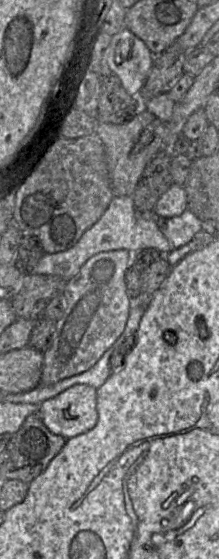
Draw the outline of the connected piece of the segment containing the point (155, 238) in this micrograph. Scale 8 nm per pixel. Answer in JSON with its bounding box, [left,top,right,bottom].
[32,196,202,281]

